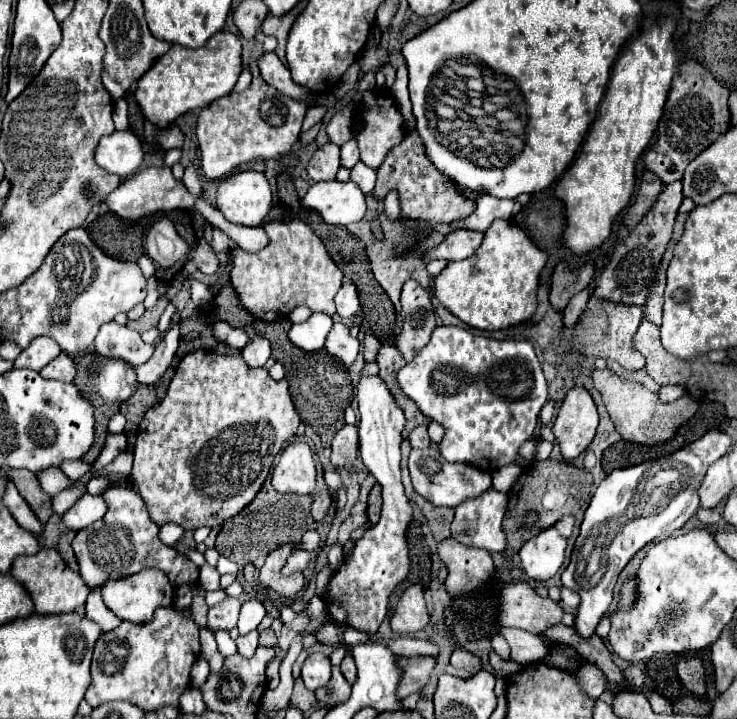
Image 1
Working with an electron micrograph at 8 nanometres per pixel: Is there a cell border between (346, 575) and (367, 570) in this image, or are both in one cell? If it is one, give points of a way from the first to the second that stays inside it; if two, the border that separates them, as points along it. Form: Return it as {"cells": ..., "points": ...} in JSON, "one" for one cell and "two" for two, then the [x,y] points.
{"cells":"one","points":[[356,573]]}

